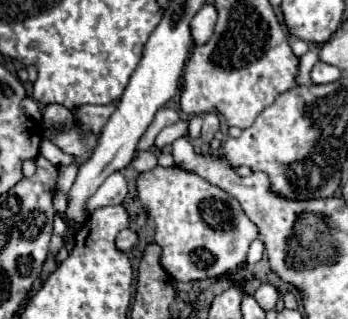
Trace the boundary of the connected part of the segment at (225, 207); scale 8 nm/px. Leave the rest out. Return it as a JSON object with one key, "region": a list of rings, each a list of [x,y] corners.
{"region":[[[153,167],[151,171],[139,173],[137,177],[137,197],[147,215],[155,221],[155,241],[161,245],[161,265],[175,281],[201,281],[225,275],[227,271],[237,269],[247,259],[247,249],[253,239],[259,237],[255,223],[243,213],[241,205],[223,193],[219,187],[211,185],[197,173],[185,171],[181,167]]]}

